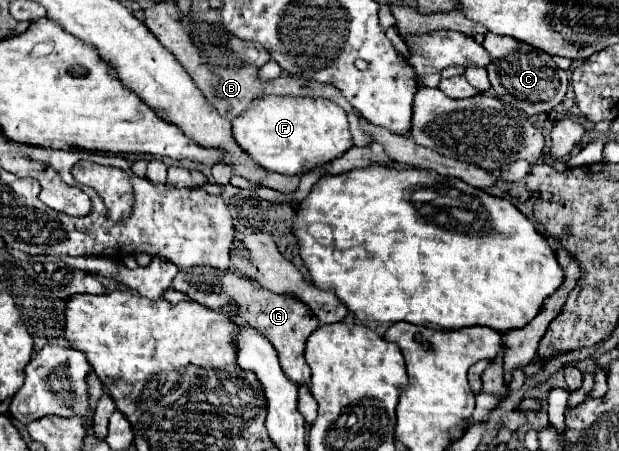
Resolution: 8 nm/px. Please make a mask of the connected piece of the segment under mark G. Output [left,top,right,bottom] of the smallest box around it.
[172,267,320,385]

